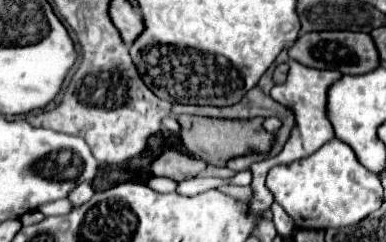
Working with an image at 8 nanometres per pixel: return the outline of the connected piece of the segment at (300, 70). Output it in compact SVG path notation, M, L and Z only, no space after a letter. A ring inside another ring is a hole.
M291 60L287 82L273 86L271 90L271 98L277 100L279 104L289 106L297 116L297 126L293 128L285 148L301 148L301 158L305 158L305 148L321 148L327 140L335 138L333 124L329 124L329 118L327 118L327 92L331 84L335 84L339 78L341 78L341 72L337 70L315 70Z

